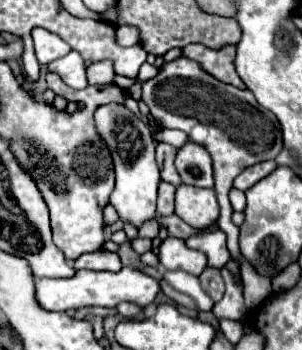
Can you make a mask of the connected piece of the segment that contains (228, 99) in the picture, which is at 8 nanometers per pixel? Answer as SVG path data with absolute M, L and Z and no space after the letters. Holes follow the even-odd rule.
M177 58L169 64L163 64L163 68L153 80L143 82L143 100L149 106L151 116L157 118L165 128L183 130L191 142L203 144L203 148L207 148L207 152L211 154L215 172L215 192L221 206L221 216L217 224L227 234L227 248L231 256L243 262L241 278L245 306L247 310L257 310L271 294L271 282L263 280L263 276L259 276L255 268L245 264L243 256L239 256L239 228L231 222L233 208L229 204L229 190L233 188L235 176L239 176L245 168L265 160L273 160L281 152L283 140L275 114L267 112L267 108L263 108L255 100L251 90L239 90L235 86L223 84L213 76L207 76L203 68L199 68L193 60L187 58ZM201 128L207 128L207 136L203 140Z

